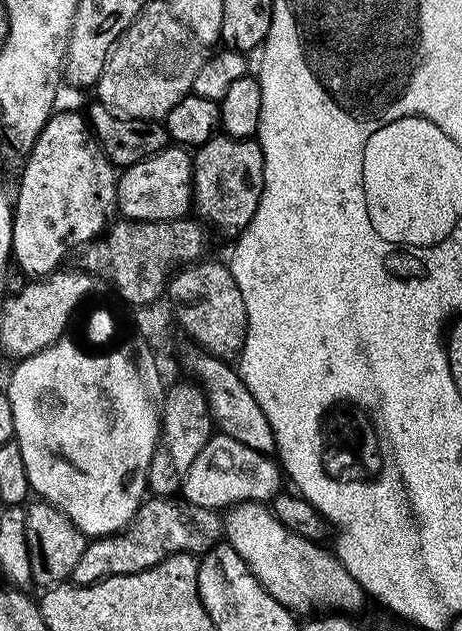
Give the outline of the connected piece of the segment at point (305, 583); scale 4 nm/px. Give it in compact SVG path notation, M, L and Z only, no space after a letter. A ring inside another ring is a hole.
M245 502L230 506L223 515L223 539L233 546L239 557L243 557L259 585L263 585L263 589L267 589L267 593L271 593L275 601L279 601L294 613L357 613L353 611L367 603L365 592L332 550L324 551L320 542L287 529L287 525L280 523L265 503Z

